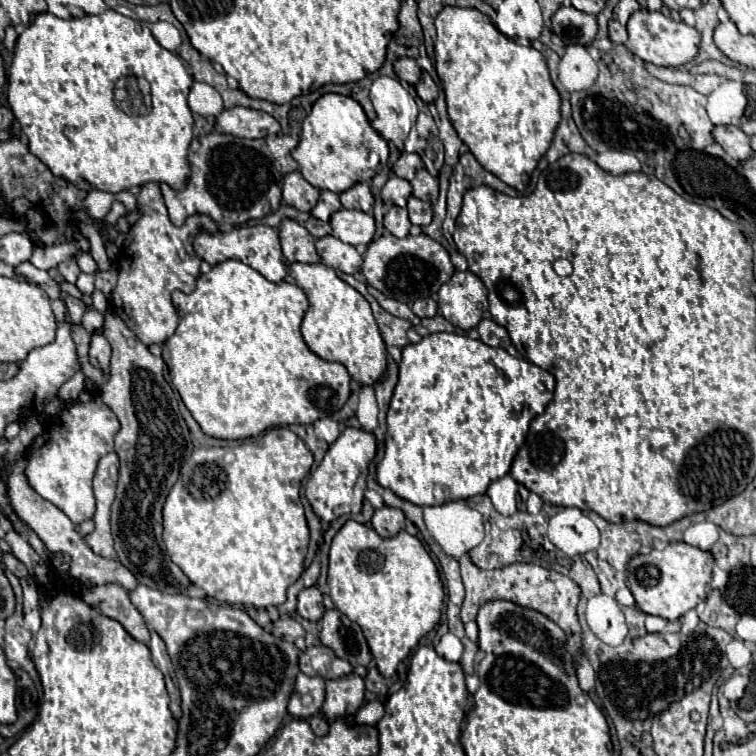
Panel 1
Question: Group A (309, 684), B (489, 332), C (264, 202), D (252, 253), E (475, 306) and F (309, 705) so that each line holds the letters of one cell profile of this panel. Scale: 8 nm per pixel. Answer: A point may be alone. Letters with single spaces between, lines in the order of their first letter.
A F
B
C
D
E

